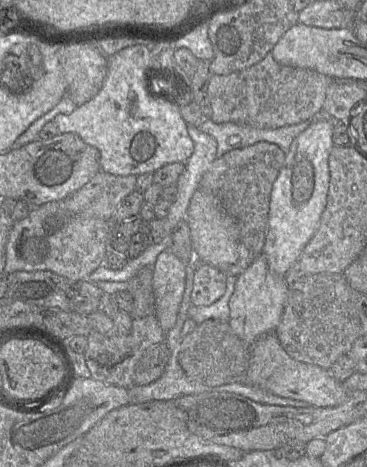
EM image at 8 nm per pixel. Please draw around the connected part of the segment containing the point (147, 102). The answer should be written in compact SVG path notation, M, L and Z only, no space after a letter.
M133 45L107 57L107 73L98 93L70 114L58 114L52 121L61 133L77 133L82 140L100 152L100 169L115 175L153 173L173 162L186 162L192 155L194 143L187 131L187 122L175 103L176 96L165 94L150 72L151 51L145 45Z

